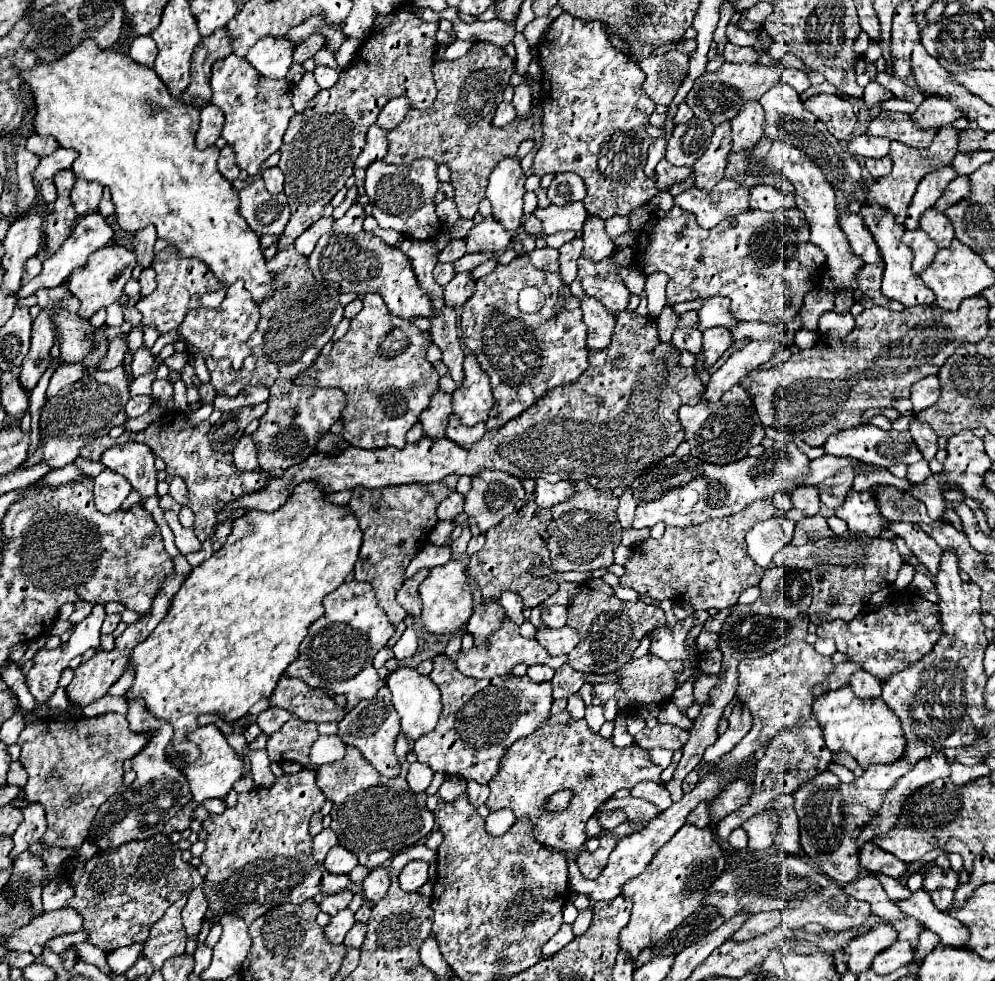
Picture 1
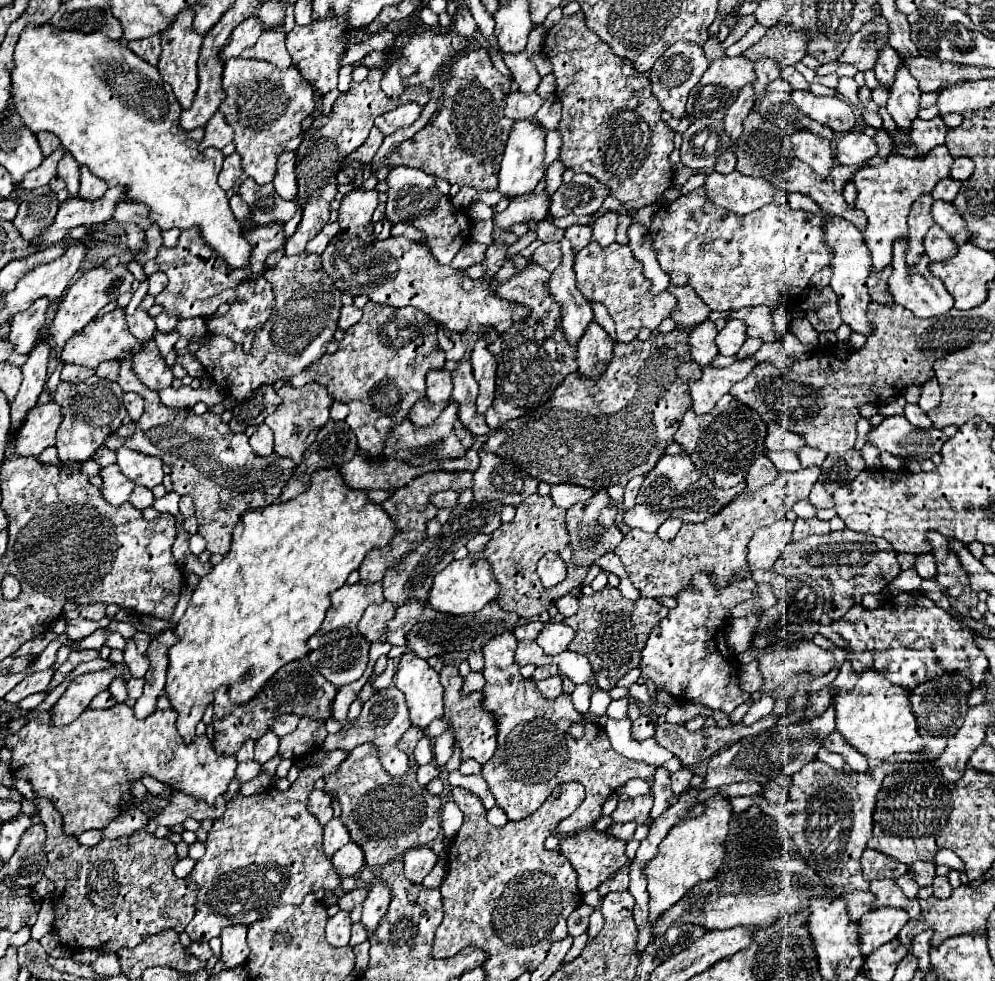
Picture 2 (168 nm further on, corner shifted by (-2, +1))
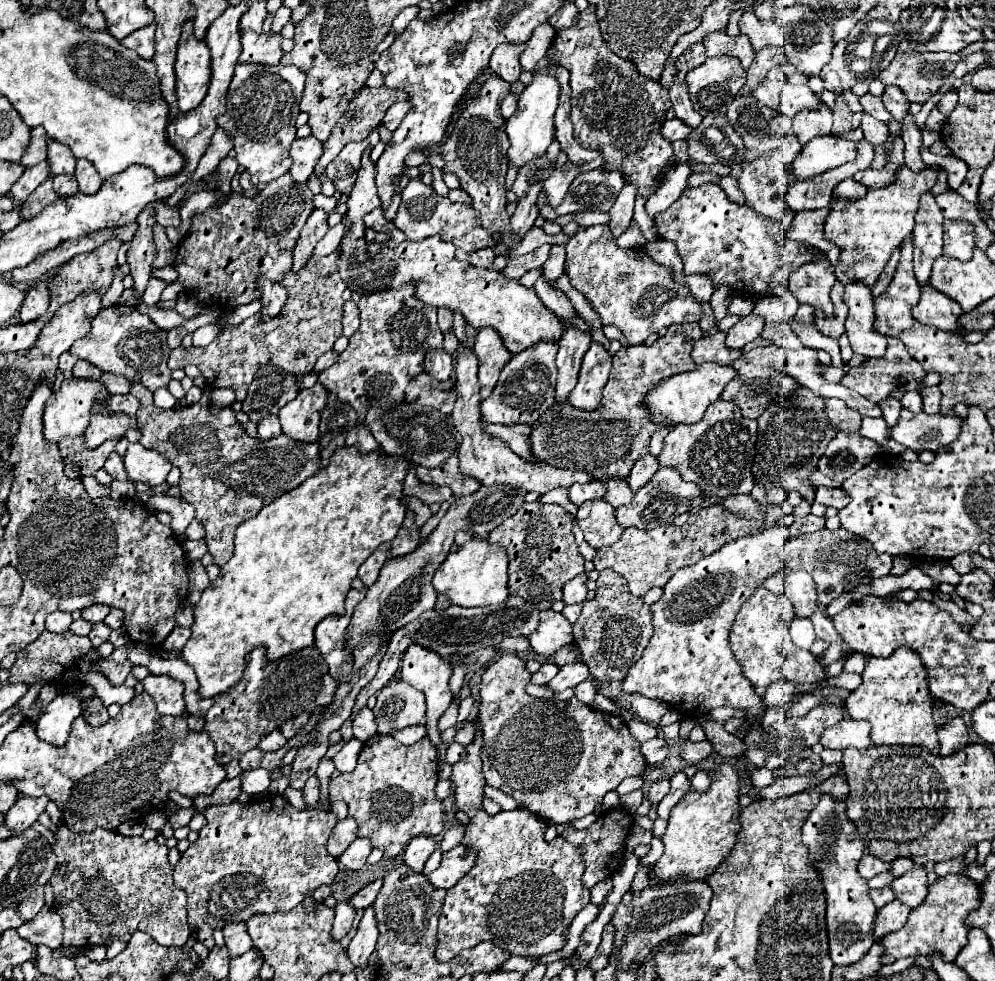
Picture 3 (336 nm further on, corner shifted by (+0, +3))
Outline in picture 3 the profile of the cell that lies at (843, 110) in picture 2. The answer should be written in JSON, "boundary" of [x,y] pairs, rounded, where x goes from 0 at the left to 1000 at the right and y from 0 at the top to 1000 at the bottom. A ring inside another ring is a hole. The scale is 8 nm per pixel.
{"boundary":[[[790,86],[786,92],[786,108],[784,114],[792,120],[798,120],[800,114],[808,110],[824,110],[824,100],[812,88],[796,88]]]}

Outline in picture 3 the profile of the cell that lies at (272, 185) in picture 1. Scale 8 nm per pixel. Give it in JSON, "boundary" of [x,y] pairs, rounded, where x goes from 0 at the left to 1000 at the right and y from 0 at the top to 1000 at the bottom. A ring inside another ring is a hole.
{"boundary":[[[316,139],[297,141],[291,149],[293,169],[289,175],[291,175],[293,183],[297,183],[299,188],[308,188],[312,177],[316,175],[316,169],[322,159],[324,159],[324,145],[320,141],[316,141]]]}

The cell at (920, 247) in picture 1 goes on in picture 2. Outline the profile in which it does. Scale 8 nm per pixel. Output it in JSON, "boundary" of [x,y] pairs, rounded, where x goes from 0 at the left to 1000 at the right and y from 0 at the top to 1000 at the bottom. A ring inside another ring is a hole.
{"boundary":[[[941,228],[933,234],[933,239],[929,243],[929,251],[931,251],[931,259],[933,259],[935,267],[953,265],[963,257],[963,249],[959,247],[959,243]]]}

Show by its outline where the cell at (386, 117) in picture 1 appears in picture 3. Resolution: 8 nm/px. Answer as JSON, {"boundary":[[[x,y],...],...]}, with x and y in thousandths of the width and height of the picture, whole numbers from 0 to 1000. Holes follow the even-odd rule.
{"boundary":[[[408,102],[408,104],[400,104],[400,106],[396,106],[394,110],[390,110],[390,114],[386,116],[386,120],[384,120],[384,128],[388,128],[392,135],[396,135],[400,128],[402,128],[402,124],[406,122],[406,118],[412,114],[412,110],[414,110],[414,106]]]}

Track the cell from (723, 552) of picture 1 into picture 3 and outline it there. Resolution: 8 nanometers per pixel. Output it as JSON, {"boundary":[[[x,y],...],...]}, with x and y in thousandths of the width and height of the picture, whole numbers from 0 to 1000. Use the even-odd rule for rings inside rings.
{"boundary":[[[774,512],[768,518],[768,530],[764,534],[756,534],[756,530],[748,530],[746,526],[736,526],[736,522],[728,522],[724,514],[718,514],[714,518],[706,518],[702,524],[693,524],[691,532],[687,536],[663,536],[659,540],[641,540],[641,538],[627,538],[625,548],[615,557],[605,557],[597,569],[599,581],[615,579],[623,587],[631,591],[633,603],[637,608],[647,608],[657,597],[667,597],[673,587],[691,575],[699,575],[704,569],[718,565],[732,552],[738,552],[746,546],[760,544],[764,540],[770,540],[778,536],[788,526],[788,516]]]}

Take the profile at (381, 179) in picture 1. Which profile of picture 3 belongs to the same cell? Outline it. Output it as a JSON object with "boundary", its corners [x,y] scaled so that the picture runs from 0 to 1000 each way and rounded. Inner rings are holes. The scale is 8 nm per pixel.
{"boundary":[[[422,179],[412,181],[408,192],[402,198],[404,206],[402,212],[398,216],[396,228],[408,239],[408,243],[412,245],[424,245],[430,241],[442,241],[444,245],[450,245],[458,251],[458,263],[460,265],[470,265],[474,257],[478,257],[480,253],[490,253],[494,251],[494,243],[492,239],[484,232],[480,218],[474,210],[470,208],[462,208],[462,206],[452,206],[452,202],[442,202],[434,190],[426,188],[422,183]]]}

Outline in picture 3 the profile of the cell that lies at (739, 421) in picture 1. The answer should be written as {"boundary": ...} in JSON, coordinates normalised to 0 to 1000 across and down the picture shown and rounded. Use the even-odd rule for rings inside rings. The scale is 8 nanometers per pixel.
{"boundary":[[[720,408],[712,414],[710,422],[706,428],[699,432],[679,432],[673,442],[667,446],[667,459],[661,467],[663,475],[677,475],[683,479],[685,487],[691,491],[699,491],[708,502],[720,508],[728,506],[738,506],[738,504],[754,504],[758,495],[758,485],[756,485],[756,469],[760,463],[760,428],[752,428],[746,424],[744,418],[736,410],[730,408]]]}

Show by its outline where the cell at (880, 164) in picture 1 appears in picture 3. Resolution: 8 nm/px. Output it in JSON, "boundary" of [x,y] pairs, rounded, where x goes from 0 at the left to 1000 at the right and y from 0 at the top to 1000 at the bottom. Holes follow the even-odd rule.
{"boundary":[[[868,116],[866,120],[866,133],[868,133],[868,143],[874,145],[876,149],[884,149],[892,143],[894,135],[892,135],[892,128],[888,124],[882,124],[880,120],[876,120],[874,116]]]}

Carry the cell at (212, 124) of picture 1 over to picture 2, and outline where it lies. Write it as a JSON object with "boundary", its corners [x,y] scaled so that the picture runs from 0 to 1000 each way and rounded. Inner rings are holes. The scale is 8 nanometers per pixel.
{"boundary":[[[217,114],[213,118],[213,122],[207,126],[207,137],[205,137],[205,143],[203,143],[203,149],[205,151],[225,151],[227,147],[231,147],[235,141],[235,133],[227,126],[223,114]]]}

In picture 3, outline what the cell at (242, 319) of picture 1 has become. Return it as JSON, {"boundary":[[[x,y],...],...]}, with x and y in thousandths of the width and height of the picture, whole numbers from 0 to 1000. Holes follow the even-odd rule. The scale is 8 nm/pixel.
{"boundary":[[[261,281],[261,285],[257,285],[257,294],[263,298],[261,302],[261,308],[263,308],[263,324],[267,322],[277,322],[283,314],[283,310],[287,308],[289,304],[289,298],[279,290],[279,287],[271,287],[271,285],[265,285]]]}

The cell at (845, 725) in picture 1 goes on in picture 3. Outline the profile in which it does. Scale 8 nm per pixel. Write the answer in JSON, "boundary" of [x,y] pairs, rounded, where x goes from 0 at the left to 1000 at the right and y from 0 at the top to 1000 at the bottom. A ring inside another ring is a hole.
{"boundary":[[[901,661],[892,671],[872,671],[866,685],[866,697],[850,712],[850,728],[856,734],[870,734],[876,738],[878,760],[927,760],[935,767],[943,758],[943,742],[937,734],[937,712],[931,699],[931,685],[925,669],[915,661]]]}

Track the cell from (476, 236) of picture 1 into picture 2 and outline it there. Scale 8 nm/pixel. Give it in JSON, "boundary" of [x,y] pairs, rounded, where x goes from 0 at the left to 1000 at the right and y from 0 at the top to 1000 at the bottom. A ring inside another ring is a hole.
{"boundary":[[[545,194],[543,198],[537,196],[529,198],[527,202],[517,202],[507,216],[496,218],[496,232],[511,234],[511,230],[517,226],[531,226],[531,224],[541,226],[541,216],[545,216],[547,224],[551,220],[551,212],[553,212],[553,200],[549,194]]]}

